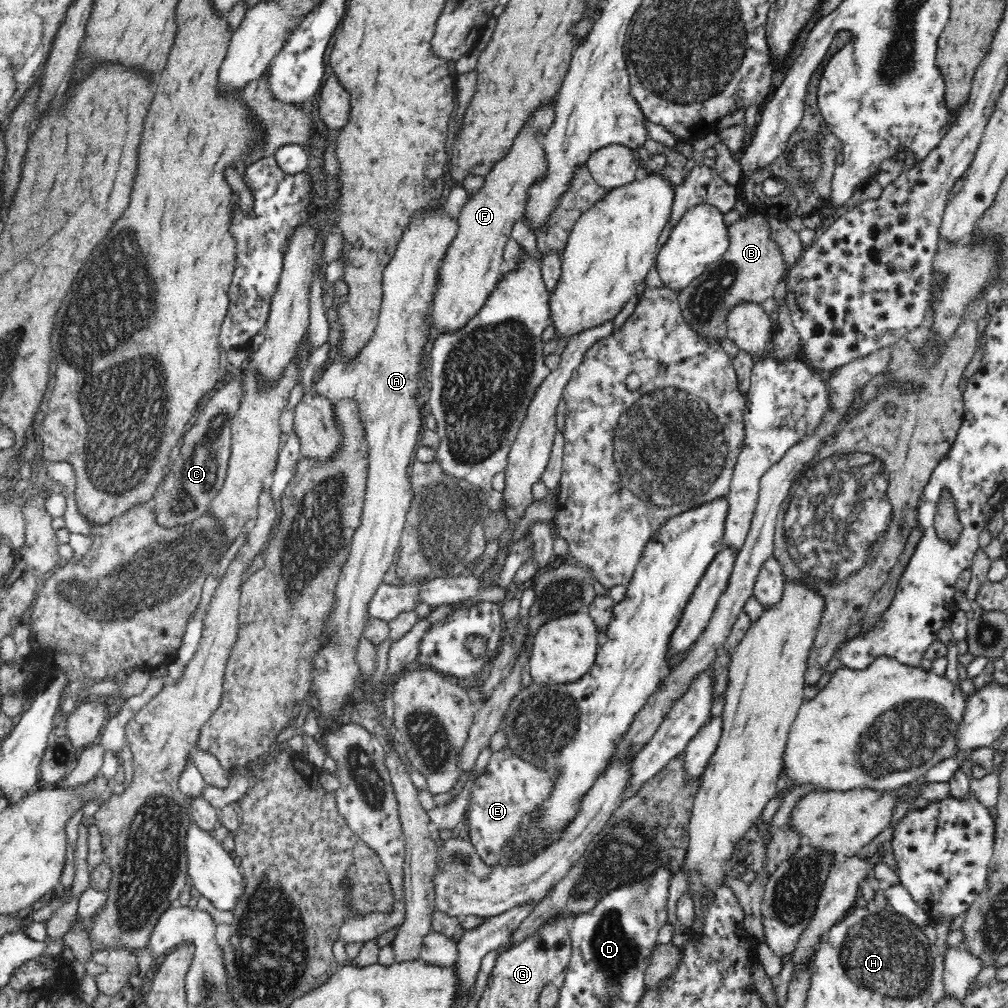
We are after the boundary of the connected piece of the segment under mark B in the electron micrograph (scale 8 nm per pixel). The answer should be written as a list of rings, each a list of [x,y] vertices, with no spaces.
[[[762,215],[748,217],[727,227],[728,248],[721,256],[721,260],[708,265],[699,277],[678,292],[683,319],[690,326],[690,330],[694,331],[696,337],[709,341],[724,340],[727,337],[731,310],[744,303],[762,304],[766,298],[773,296],[776,285],[784,278],[784,272],[789,266],[782,260],[782,255],[776,249],[774,241],[768,237],[768,233],[764,231],[764,227],[760,227],[760,224],[762,224]]]

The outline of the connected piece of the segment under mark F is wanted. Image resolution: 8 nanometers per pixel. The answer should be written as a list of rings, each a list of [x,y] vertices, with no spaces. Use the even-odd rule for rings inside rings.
[[[553,108],[542,109],[533,120],[539,126],[538,134],[532,127],[517,138],[504,161],[497,162],[492,172],[485,178],[483,189],[470,197],[456,218],[458,230],[448,242],[436,272],[436,284],[429,302],[429,313],[432,316],[431,330],[436,336],[449,335],[466,326],[466,323],[478,314],[478,311],[490,292],[494,290],[500,274],[505,267],[502,257],[504,245],[510,237],[513,224],[522,219],[526,186],[534,182],[546,170],[546,160],[540,138],[548,130],[554,118]]]

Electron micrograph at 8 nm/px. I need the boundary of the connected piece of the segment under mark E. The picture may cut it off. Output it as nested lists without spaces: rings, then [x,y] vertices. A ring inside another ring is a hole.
[[[503,748],[491,754],[469,802],[472,832],[470,842],[478,855],[483,858],[484,864],[494,866],[501,862],[499,855],[503,850],[505,839],[514,833],[516,824],[522,820],[522,814],[530,812],[538,802],[542,802],[542,798],[550,790],[550,784],[552,780],[548,773],[508,753],[508,749]]]

